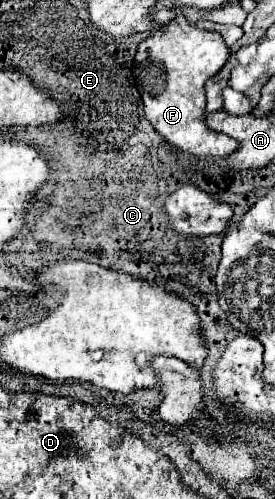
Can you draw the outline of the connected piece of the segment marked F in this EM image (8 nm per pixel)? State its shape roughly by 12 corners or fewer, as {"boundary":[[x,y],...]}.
{"boundary":[[183,16],[143,40],[145,118],[197,158],[237,150],[205,126],[203,84],[229,58]]}

